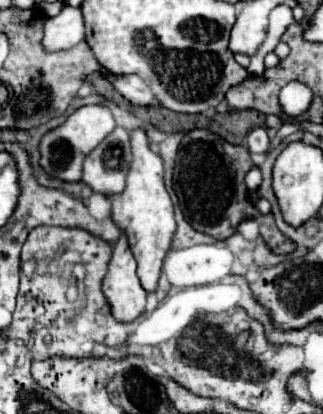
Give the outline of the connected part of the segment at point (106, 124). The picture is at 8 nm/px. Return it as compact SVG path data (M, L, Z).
M105 105L79 107L75 113L71 113L67 117L67 121L61 127L49 131L41 139L41 165L57 179L79 181L83 157L91 149L95 149L95 145L99 145L99 141L103 141L103 137L107 137L107 133L111 133L111 129L115 129L115 119L113 119L109 107L105 107Z

